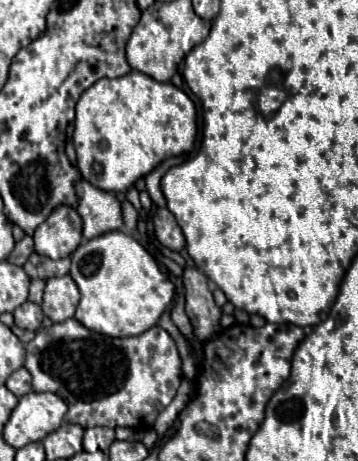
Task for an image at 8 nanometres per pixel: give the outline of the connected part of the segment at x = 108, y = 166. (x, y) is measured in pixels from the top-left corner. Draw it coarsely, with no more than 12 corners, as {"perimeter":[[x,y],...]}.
{"perimeter":[[132,71],[76,105],[82,177],[126,193],[192,149],[196,107]]}

